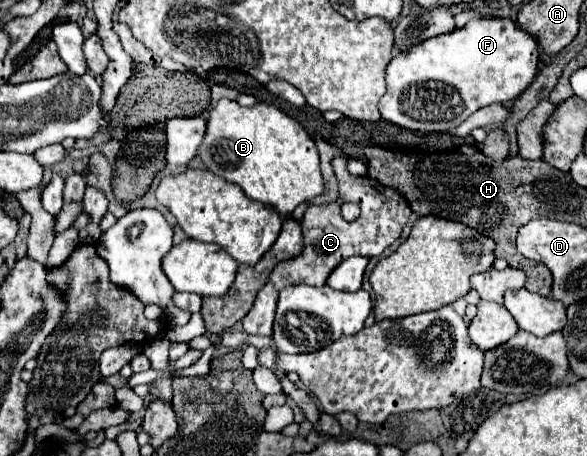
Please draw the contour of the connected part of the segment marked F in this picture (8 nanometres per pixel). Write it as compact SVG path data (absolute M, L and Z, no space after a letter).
M474 19L462 29L426 39L386 67L386 93L378 109L382 119L410 131L448 131L452 133L466 117L492 103L508 103L528 89L538 67L538 43L510 19Z

